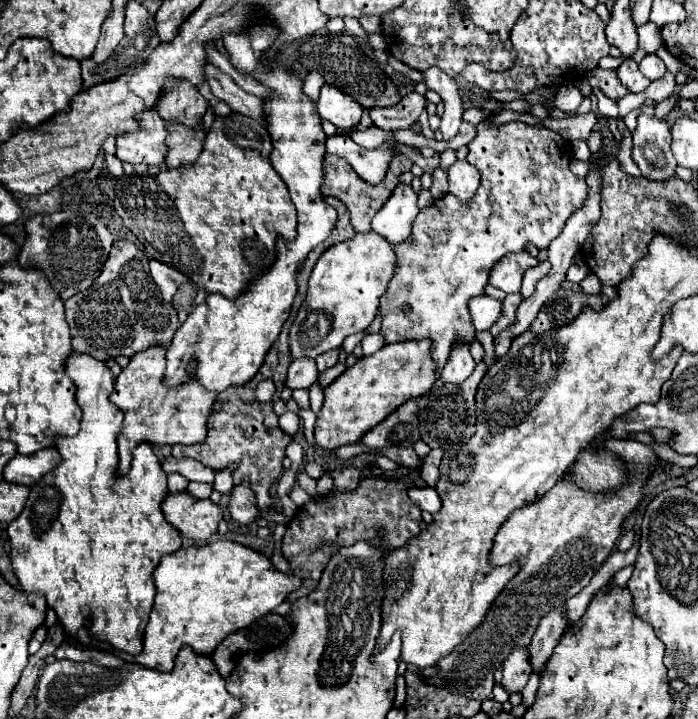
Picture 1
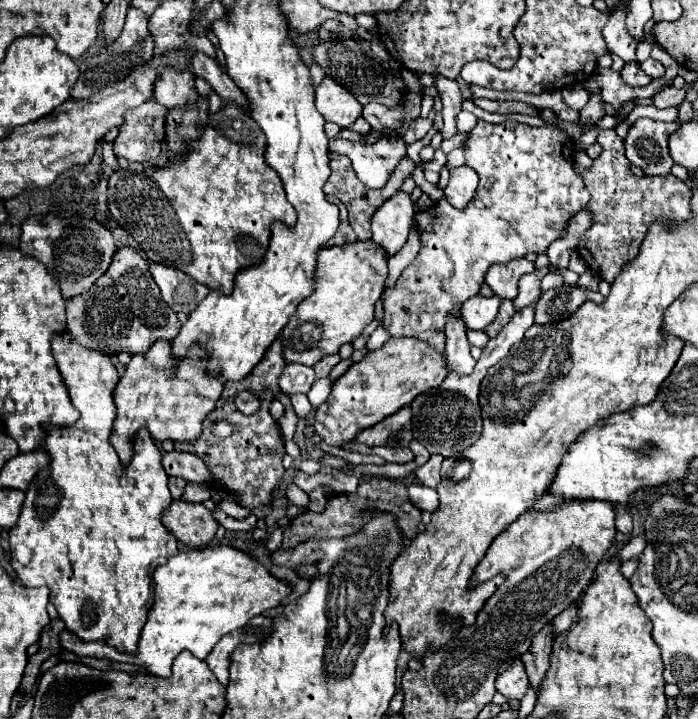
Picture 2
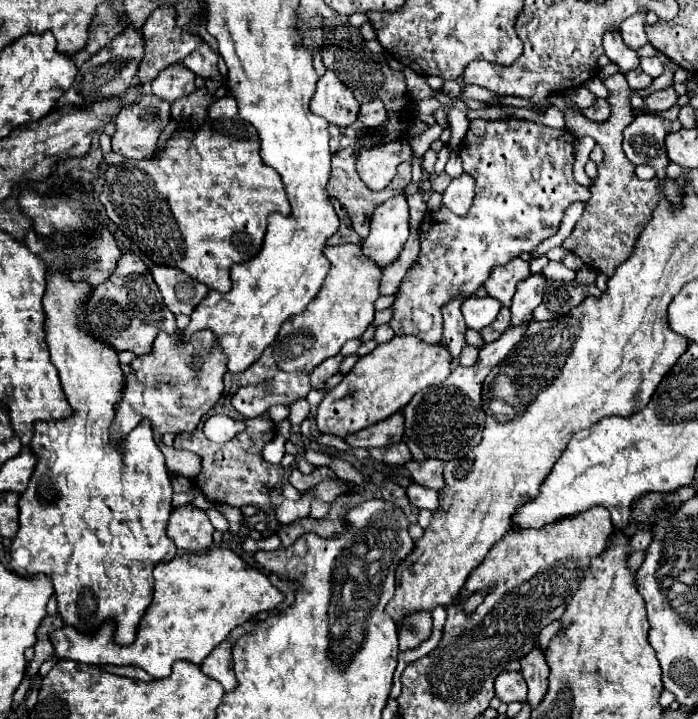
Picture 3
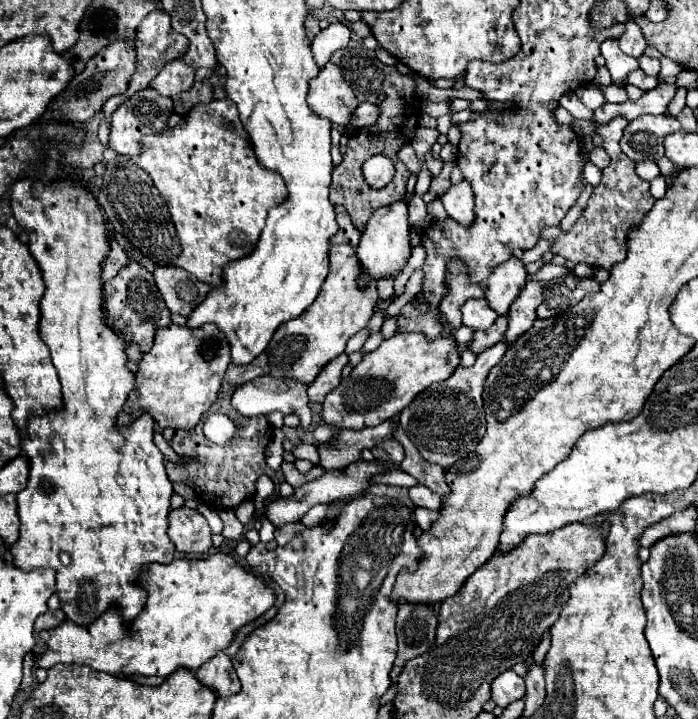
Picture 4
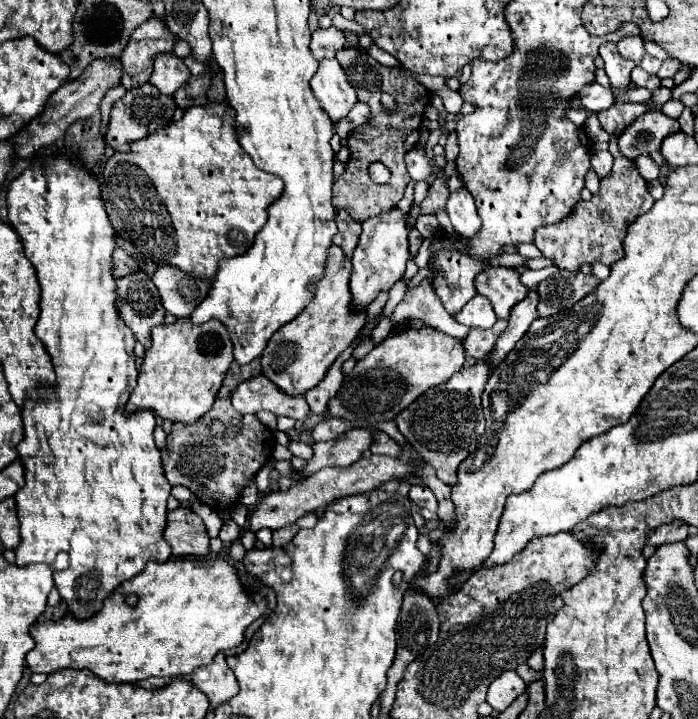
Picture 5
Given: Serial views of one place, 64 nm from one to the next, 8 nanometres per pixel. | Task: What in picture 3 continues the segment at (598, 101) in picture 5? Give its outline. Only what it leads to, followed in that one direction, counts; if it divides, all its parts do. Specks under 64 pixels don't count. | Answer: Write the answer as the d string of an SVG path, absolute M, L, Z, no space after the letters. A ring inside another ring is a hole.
M578 86L576 90L568 90L568 92L564 92L564 96L566 96L572 104L576 104L578 108L588 108L588 106L592 106L594 100L596 100L596 96L594 96L592 92L588 92L588 88L584 88L584 86Z

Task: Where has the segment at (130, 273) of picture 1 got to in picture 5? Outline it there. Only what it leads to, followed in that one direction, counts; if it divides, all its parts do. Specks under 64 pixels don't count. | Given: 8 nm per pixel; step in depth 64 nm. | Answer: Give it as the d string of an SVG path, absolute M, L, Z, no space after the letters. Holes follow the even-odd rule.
M138 270L116 280L116 310L124 324L134 332L144 348L150 346L150 330L154 324L164 324L166 310L160 302L152 278Z

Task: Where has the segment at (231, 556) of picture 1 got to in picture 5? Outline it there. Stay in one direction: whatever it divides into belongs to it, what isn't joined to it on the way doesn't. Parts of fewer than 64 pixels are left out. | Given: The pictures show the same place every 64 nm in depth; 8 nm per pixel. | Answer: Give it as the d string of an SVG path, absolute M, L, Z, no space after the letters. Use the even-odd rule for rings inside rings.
M184 558L168 560L164 564L148 562L138 576L124 582L122 588L118 588L112 596L108 596L108 600L104 600L104 608L96 616L88 620L76 620L74 616L66 614L56 622L34 624L32 638L36 646L28 652L26 664L32 672L44 674L56 672L58 668L88 668L106 682L136 682L150 676L188 676L192 670L210 664L218 652L236 648L244 638L244 630L256 618L260 618L266 608L268 600L254 602L254 598L242 584L238 570L228 560ZM126 594L136 594L140 598L136 608L124 606Z

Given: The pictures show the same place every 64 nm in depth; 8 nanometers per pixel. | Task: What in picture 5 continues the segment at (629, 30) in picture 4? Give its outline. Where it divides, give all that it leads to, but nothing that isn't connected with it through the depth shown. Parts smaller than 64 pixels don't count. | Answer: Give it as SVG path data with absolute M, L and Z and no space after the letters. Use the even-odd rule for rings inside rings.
M626 36L626 38L622 38L618 42L618 52L624 58L640 64L640 60L644 56L644 40L642 40L642 36Z

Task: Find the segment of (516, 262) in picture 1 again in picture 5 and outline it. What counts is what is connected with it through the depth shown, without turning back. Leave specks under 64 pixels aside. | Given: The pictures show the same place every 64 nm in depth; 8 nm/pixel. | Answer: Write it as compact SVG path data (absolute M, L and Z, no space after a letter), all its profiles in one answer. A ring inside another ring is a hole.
M508 266L482 270L476 276L476 290L492 302L496 316L504 320L508 320L512 306L518 304L528 292L528 288L520 282L516 268Z

